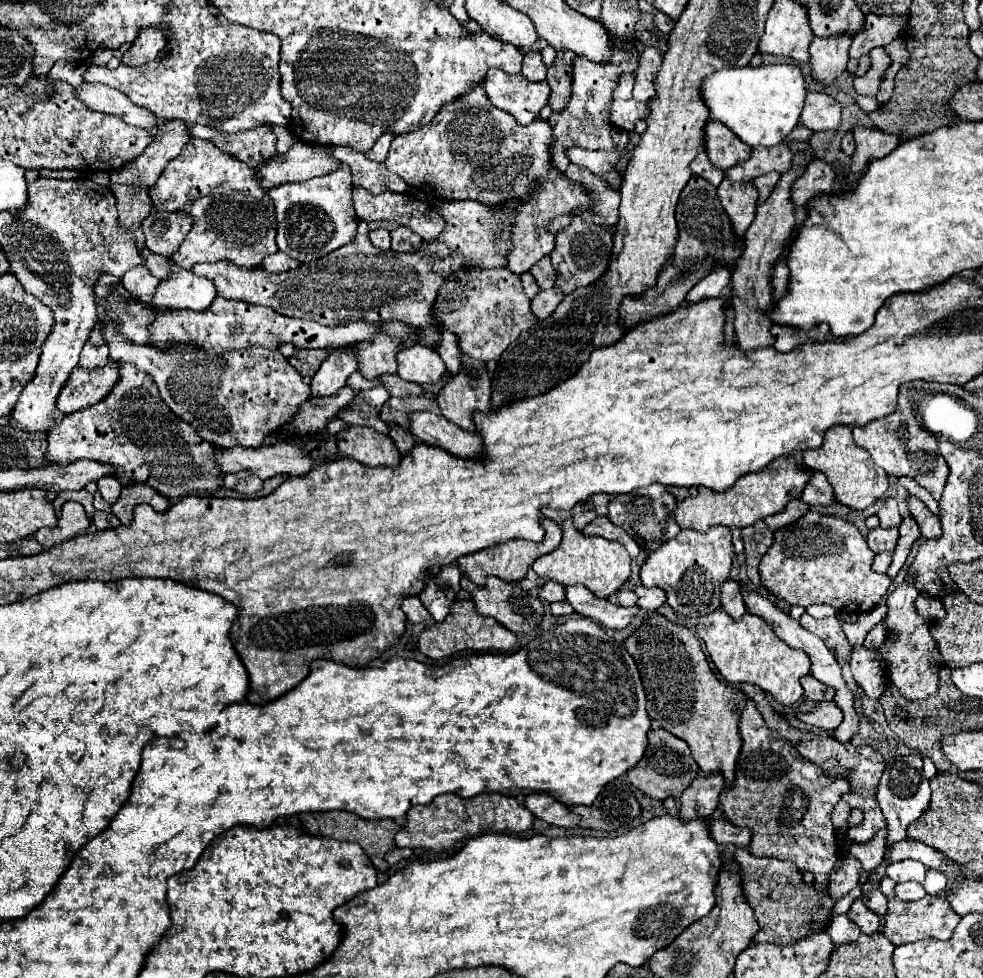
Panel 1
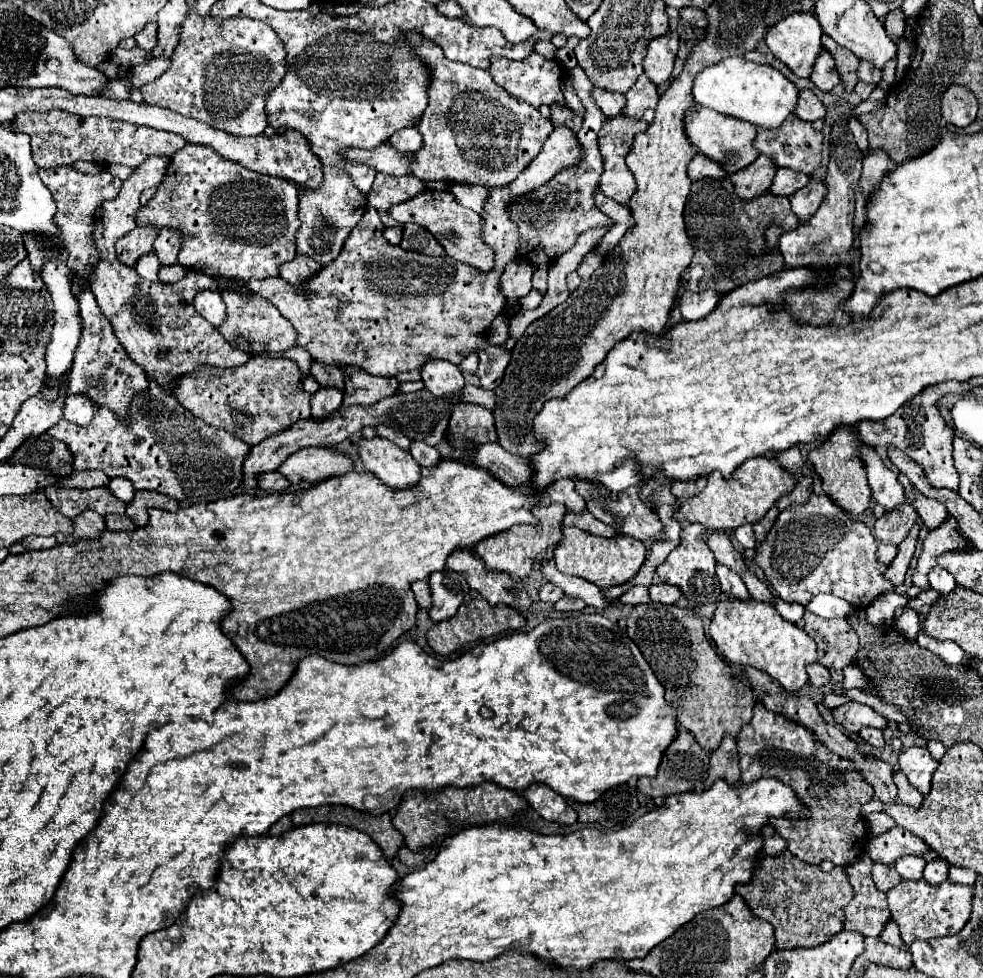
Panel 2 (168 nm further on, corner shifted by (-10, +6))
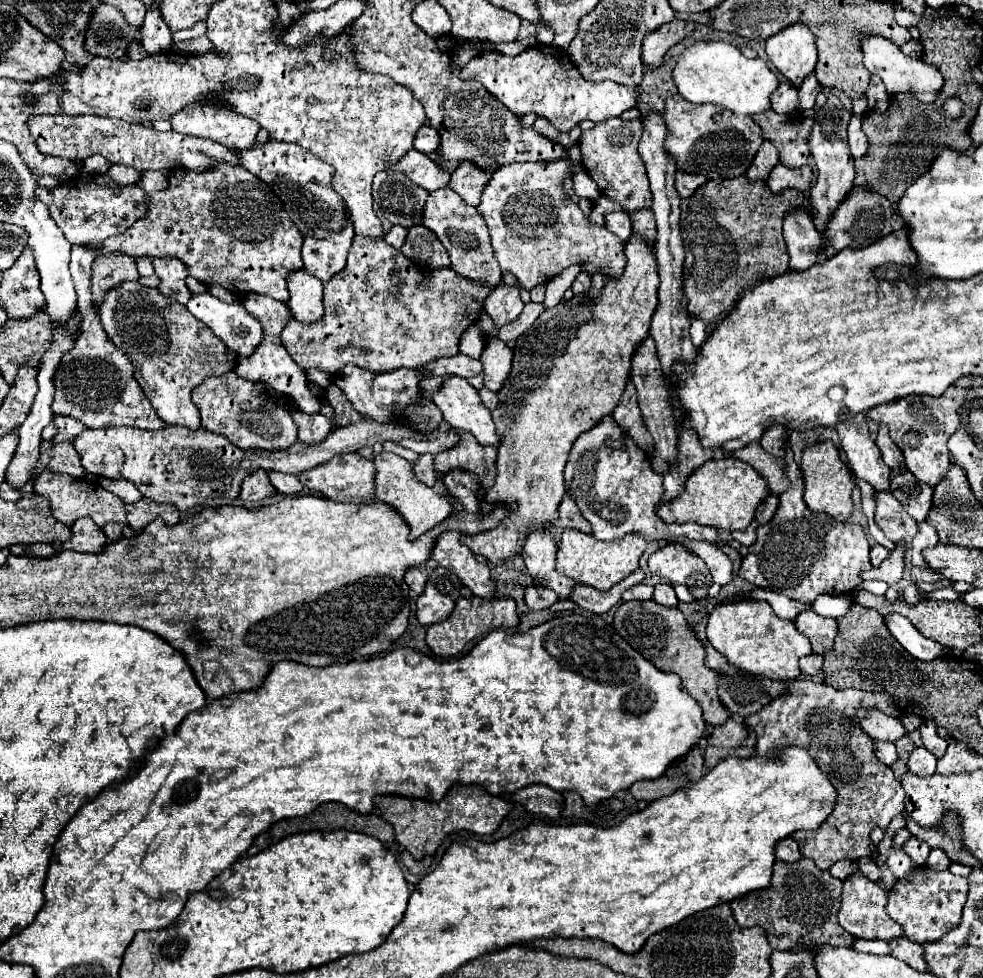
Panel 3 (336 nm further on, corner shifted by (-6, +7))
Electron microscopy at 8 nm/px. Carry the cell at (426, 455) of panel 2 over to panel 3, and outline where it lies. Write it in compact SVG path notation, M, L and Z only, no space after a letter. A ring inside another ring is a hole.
M420 456L414 462L414 472L416 478L422 480L426 486L434 486L436 484L436 468L434 468L434 456Z

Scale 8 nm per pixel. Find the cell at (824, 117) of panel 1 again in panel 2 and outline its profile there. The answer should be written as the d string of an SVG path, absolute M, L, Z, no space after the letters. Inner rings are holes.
M808 89L798 93L798 103L794 107L794 115L802 121L816 121L826 115L826 107L816 99L816 95Z

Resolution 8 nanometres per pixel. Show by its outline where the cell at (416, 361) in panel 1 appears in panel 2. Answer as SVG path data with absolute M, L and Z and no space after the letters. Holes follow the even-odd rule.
M426 361L426 365L420 371L422 371L422 381L426 383L426 389L432 395L448 399L460 393L462 401L464 377L456 365L450 365L446 361Z

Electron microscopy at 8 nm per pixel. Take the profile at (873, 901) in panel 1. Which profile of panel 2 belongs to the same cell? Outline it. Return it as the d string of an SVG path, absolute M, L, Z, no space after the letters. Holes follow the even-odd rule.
M874 863L872 879L874 879L874 885L878 889L892 889L892 887L896 887L902 881L902 877L896 873L894 867L882 865L882 863Z

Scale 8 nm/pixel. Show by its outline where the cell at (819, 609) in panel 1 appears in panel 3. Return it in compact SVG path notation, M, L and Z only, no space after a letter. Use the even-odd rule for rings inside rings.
M822 594L812 602L812 610L818 612L820 616L830 616L830 618L840 618L846 616L850 610L850 604L854 600L850 596L834 596L834 594Z

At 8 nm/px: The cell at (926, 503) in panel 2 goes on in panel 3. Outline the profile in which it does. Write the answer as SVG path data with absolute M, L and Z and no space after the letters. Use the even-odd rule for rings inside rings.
M906 470L892 472L892 494L902 502L904 510L916 520L926 520L930 508L932 508L932 488L928 484L922 484L914 480L914 476Z

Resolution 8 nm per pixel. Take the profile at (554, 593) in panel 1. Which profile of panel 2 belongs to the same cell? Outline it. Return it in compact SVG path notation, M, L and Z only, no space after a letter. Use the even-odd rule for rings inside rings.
M544 583L544 585L540 587L540 591L538 591L538 597L540 597L542 603L556 603L558 599L564 597L564 593L562 593L560 589L554 589L554 585Z

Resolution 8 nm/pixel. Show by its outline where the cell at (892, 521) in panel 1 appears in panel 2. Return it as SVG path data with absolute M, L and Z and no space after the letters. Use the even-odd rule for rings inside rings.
M862 443L860 447L860 459L864 461L866 473L868 473L868 485L872 489L872 499L880 505L886 507L886 511L894 509L896 505L902 505L904 499L904 489L896 479L896 473L890 471L882 459L878 457L876 449L872 445Z

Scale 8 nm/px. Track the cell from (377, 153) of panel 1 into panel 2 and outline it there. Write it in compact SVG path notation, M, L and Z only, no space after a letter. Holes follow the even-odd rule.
M406 127L406 129L400 129L398 133L394 133L394 137L390 137L390 143L402 151L420 151L424 141L422 141L422 133L416 129L416 127Z

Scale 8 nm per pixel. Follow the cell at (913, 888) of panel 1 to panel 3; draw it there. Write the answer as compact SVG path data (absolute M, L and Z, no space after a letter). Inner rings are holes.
M930 850L926 866L934 868L934 870L948 870L950 868L950 858L942 850Z

